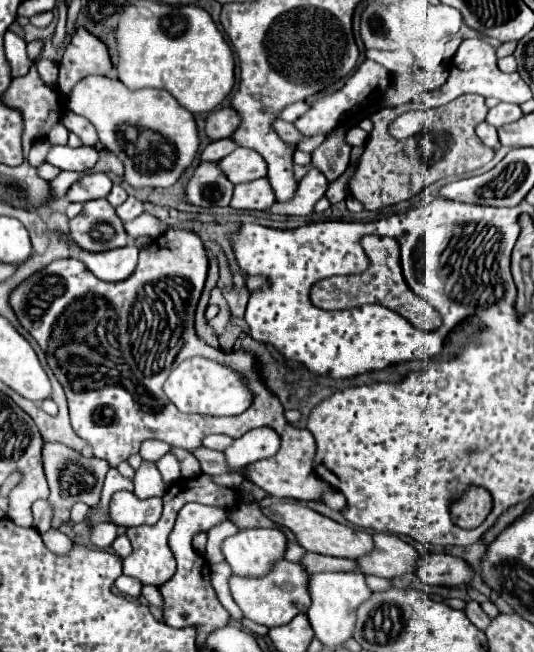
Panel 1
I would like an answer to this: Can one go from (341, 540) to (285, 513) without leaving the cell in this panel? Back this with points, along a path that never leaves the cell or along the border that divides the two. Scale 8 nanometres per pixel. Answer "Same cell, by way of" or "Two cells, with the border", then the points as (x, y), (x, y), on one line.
Same cell, by way of (313, 526)

